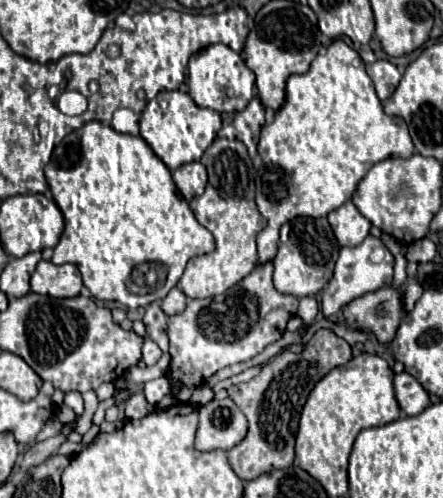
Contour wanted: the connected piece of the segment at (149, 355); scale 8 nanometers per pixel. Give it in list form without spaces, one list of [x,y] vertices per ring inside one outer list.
[[[146,338],[144,346],[142,346],[142,360],[146,362],[146,366],[152,366],[160,360],[162,356],[162,350],[158,348],[158,344],[154,344],[150,338]]]

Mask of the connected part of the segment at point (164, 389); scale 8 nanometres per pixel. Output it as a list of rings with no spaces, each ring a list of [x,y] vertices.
[[[162,376],[155,381],[151,381],[151,388],[145,390],[146,400],[151,405],[157,405],[164,396],[169,394],[170,380],[167,376]]]

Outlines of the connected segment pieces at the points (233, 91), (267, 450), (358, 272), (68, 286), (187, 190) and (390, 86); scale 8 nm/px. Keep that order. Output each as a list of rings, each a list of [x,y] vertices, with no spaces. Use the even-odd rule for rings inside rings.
[[[212,44],[190,58],[188,88],[192,100],[200,108],[210,108],[218,114],[240,112],[254,98],[254,72],[244,64],[240,54],[230,50],[226,44]]]
[[[318,330],[308,344],[310,346],[306,348],[306,356],[284,350],[274,360],[270,360],[256,378],[228,388],[230,398],[246,414],[246,418],[250,422],[246,438],[238,446],[228,450],[228,462],[230,462],[232,470],[238,474],[238,478],[242,478],[246,482],[258,478],[260,474],[292,466],[292,462],[294,462],[294,430],[298,428],[300,410],[302,410],[310,390],[332,368],[346,364],[352,358],[350,344],[342,338],[338,338],[330,330]]]
[[[368,236],[360,246],[354,246],[354,248],[342,248],[340,250],[340,258],[336,262],[336,268],[334,268],[334,276],[332,280],[328,282],[328,286],[322,290],[322,312],[326,318],[334,316],[338,310],[342,310],[346,304],[350,304],[352,300],[368,294],[368,292],[376,292],[384,286],[390,286],[392,284],[392,274],[394,274],[394,256],[384,248],[384,256],[382,260],[374,262],[372,260],[372,254],[374,250],[382,248],[382,242],[374,236]]]
[[[42,260],[36,272],[32,274],[30,286],[32,286],[32,292],[36,294],[46,294],[54,298],[74,298],[80,294],[84,284],[74,264],[56,266],[52,262]]]
[[[190,162],[190,164],[184,164],[180,166],[178,170],[172,172],[172,178],[174,178],[174,184],[178,186],[180,194],[184,196],[184,200],[192,200],[194,196],[200,196],[206,188],[206,168],[200,164],[200,162]]]
[[[376,60],[368,68],[368,74],[376,86],[376,94],[380,100],[386,100],[398,88],[400,78],[402,78],[398,68],[394,64],[390,64],[388,60]]]

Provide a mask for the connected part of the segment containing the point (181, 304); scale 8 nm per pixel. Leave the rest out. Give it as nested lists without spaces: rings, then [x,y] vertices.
[[[174,286],[174,288],[168,292],[168,296],[162,300],[160,308],[162,308],[162,312],[166,312],[168,316],[172,316],[172,314],[178,314],[178,312],[184,312],[186,304],[188,304],[188,298],[184,296],[184,292],[182,292],[180,288]]]

